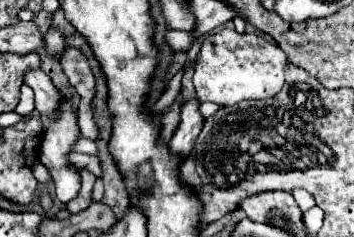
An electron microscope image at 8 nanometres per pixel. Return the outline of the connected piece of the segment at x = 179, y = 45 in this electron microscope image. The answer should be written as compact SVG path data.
M170 30L168 34L166 34L166 40L168 40L168 44L174 48L174 50L188 50L190 46L192 46L192 42L194 42L194 38L192 38L192 34L190 32L180 32L180 30Z

